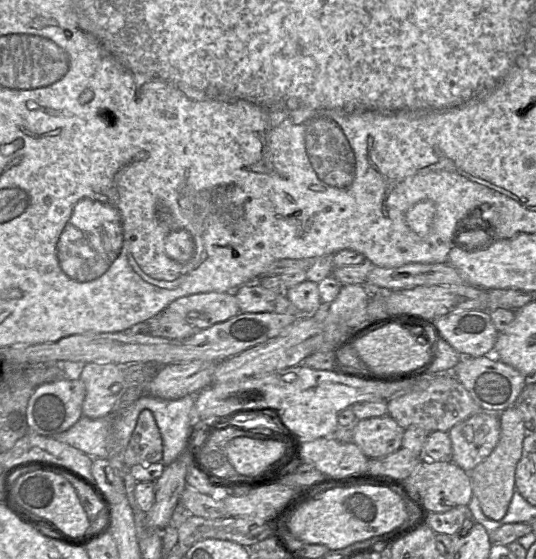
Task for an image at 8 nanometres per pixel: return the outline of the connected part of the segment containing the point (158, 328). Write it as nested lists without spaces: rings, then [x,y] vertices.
[[[162,311],[149,319],[147,333],[169,340],[184,340],[195,333],[195,329],[177,313]]]

